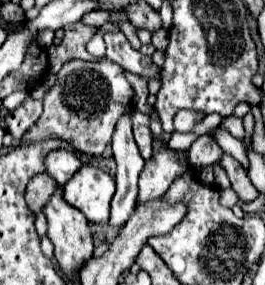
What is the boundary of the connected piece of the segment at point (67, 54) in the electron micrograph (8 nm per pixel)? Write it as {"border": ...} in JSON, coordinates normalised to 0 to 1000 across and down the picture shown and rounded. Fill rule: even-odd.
{"border":[[[302,77],[249,91],[242,98],[242,140],[226,161],[196,161],[181,168],[181,253],[211,260],[211,246],[226,246],[226,232],[257,211],[302,204],[317,214],[358,214],[358,204],[325,182],[325,154],[332,140],[370,112],[370,98],[355,91],[317,91]]]}

